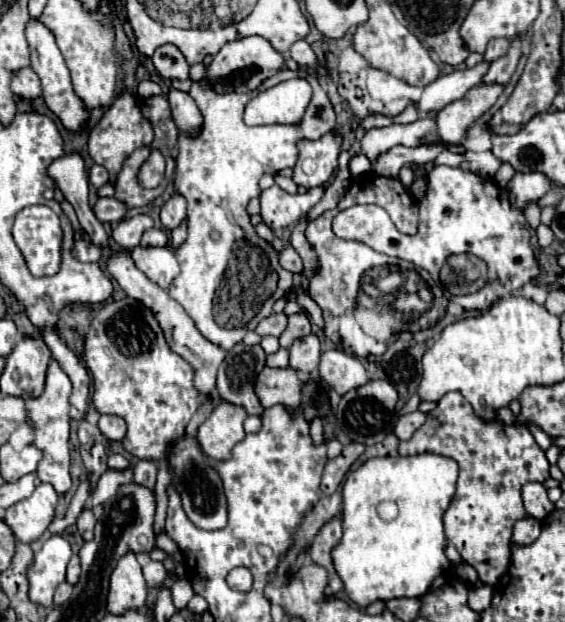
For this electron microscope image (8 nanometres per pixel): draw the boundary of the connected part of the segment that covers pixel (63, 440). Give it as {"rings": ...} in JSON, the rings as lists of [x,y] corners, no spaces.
{"rings":[[[51,360],[51,366],[47,370],[47,382],[45,382],[45,390],[39,398],[27,398],[27,422],[33,426],[35,432],[35,440],[33,446],[37,446],[43,452],[43,458],[39,462],[37,468],[37,476],[41,482],[51,484],[59,496],[63,496],[69,488],[71,488],[71,476],[69,476],[69,394],[71,394],[71,382],[67,378],[67,374],[63,374],[63,370],[59,370],[57,362]]]}

